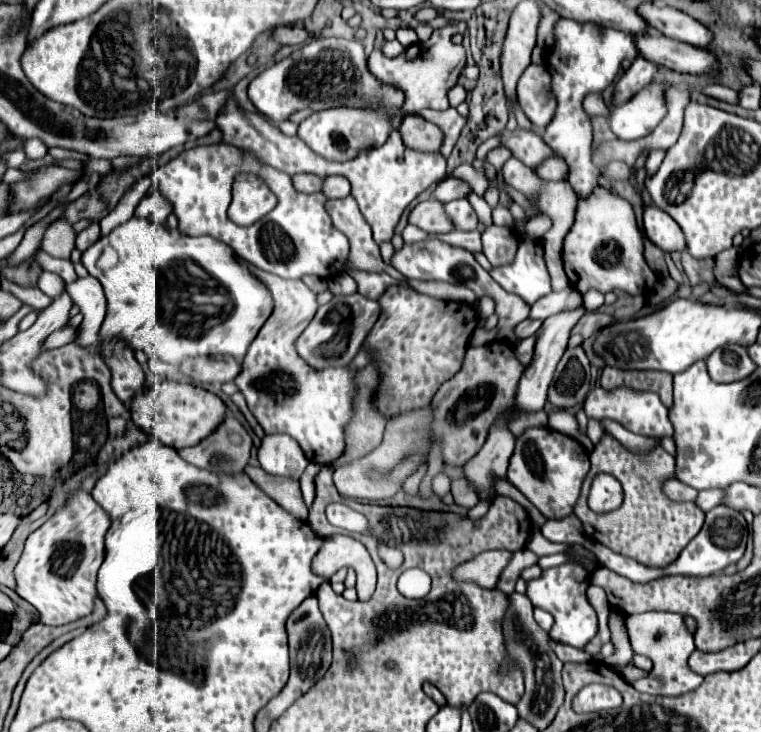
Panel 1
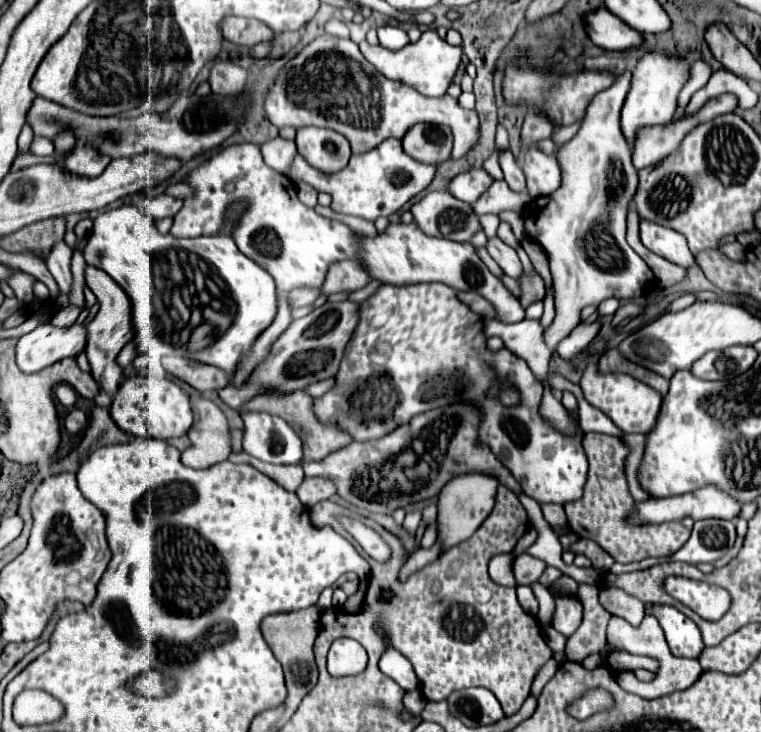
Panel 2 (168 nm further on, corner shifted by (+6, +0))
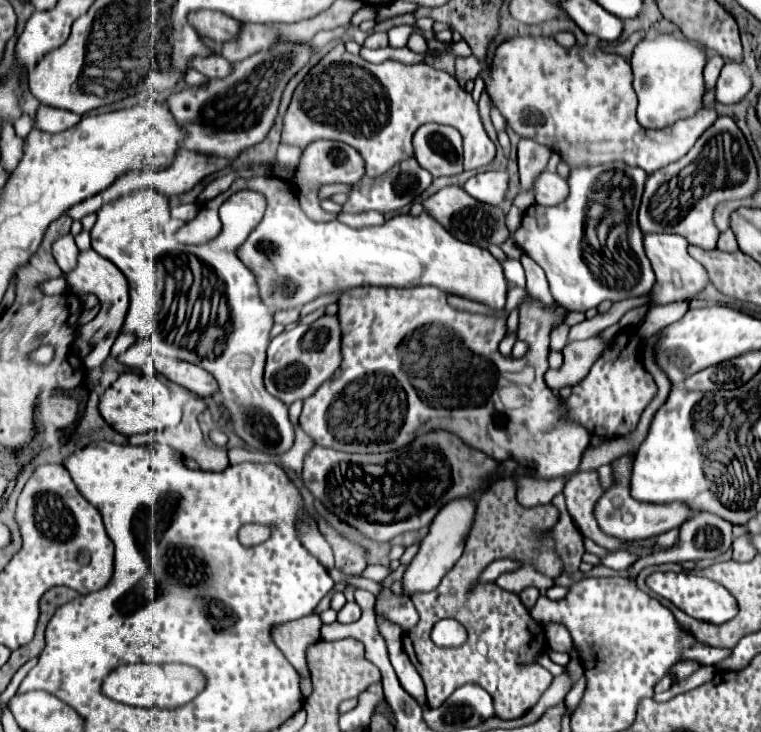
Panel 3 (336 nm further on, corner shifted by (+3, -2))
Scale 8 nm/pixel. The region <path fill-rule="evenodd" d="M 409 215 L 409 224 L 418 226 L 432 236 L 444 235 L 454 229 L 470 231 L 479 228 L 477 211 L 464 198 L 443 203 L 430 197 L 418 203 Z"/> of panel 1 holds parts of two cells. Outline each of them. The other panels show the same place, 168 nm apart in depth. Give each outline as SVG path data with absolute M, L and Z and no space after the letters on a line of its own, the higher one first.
M434 197L418 203L409 215L409 224L418 226L432 236L444 235L455 229L445 213L445 203L436 201Z
M456 199L445 203L445 213L449 221L453 222L455 229L470 231L479 228L477 211L468 199Z

